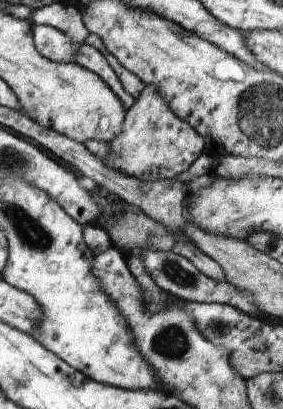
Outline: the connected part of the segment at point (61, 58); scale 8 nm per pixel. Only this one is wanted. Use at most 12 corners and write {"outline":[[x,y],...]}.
{"outline":[[33,26],[36,50],[72,62],[76,46],[54,26]]}

